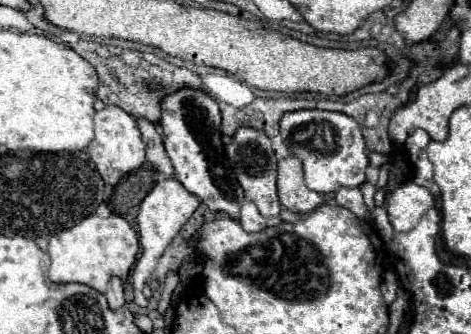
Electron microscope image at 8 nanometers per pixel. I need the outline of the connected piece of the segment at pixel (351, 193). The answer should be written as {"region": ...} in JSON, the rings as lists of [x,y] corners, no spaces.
{"region":[[[340,188],[336,192],[336,204],[348,208],[350,212],[354,212],[360,218],[364,218],[368,214],[364,200],[362,200],[362,192],[358,188]]]}

